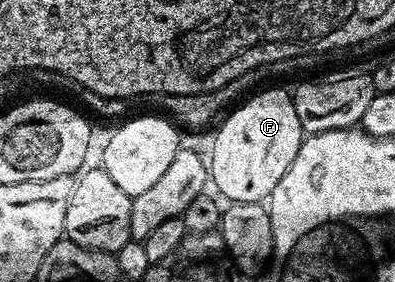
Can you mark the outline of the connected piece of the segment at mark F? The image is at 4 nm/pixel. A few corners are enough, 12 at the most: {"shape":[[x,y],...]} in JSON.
{"shape":[[288,90],[220,120],[207,155],[229,203],[268,200],[303,132]]}

